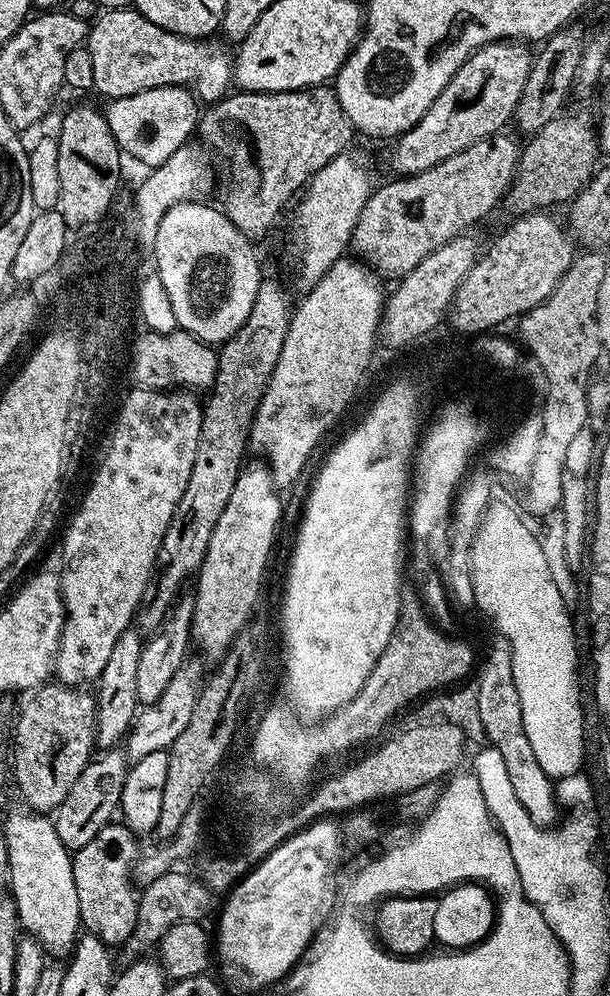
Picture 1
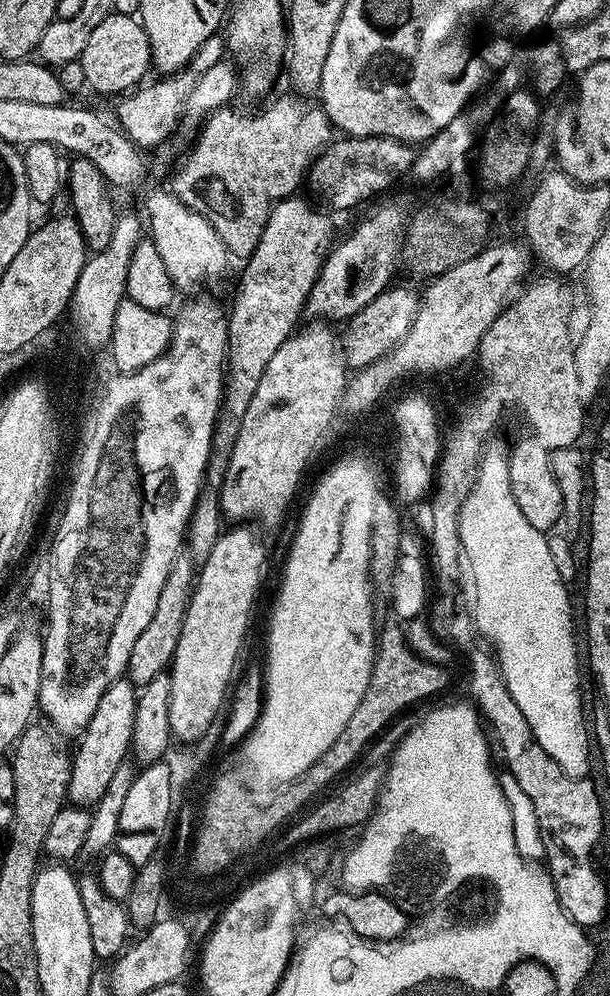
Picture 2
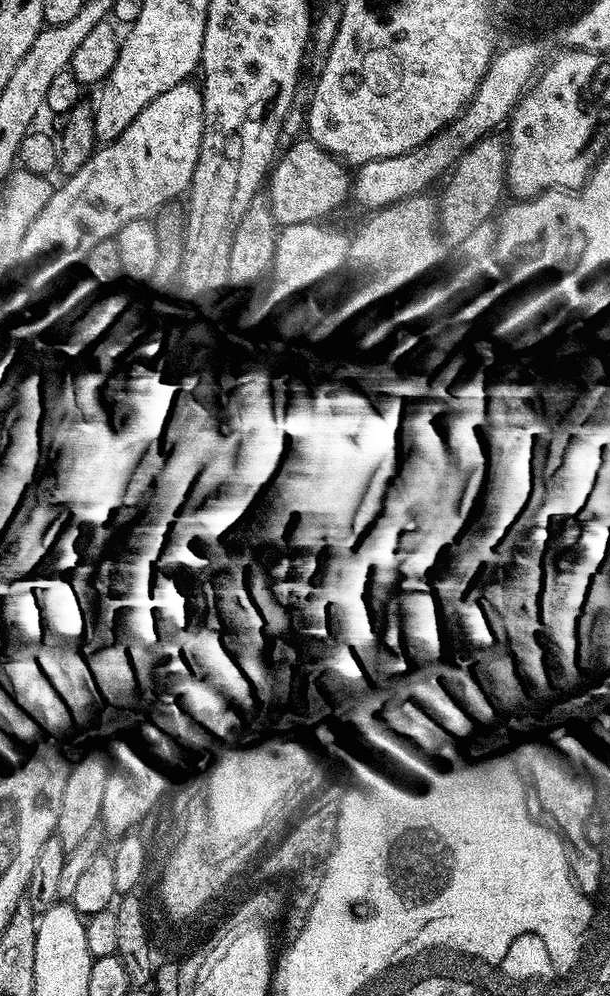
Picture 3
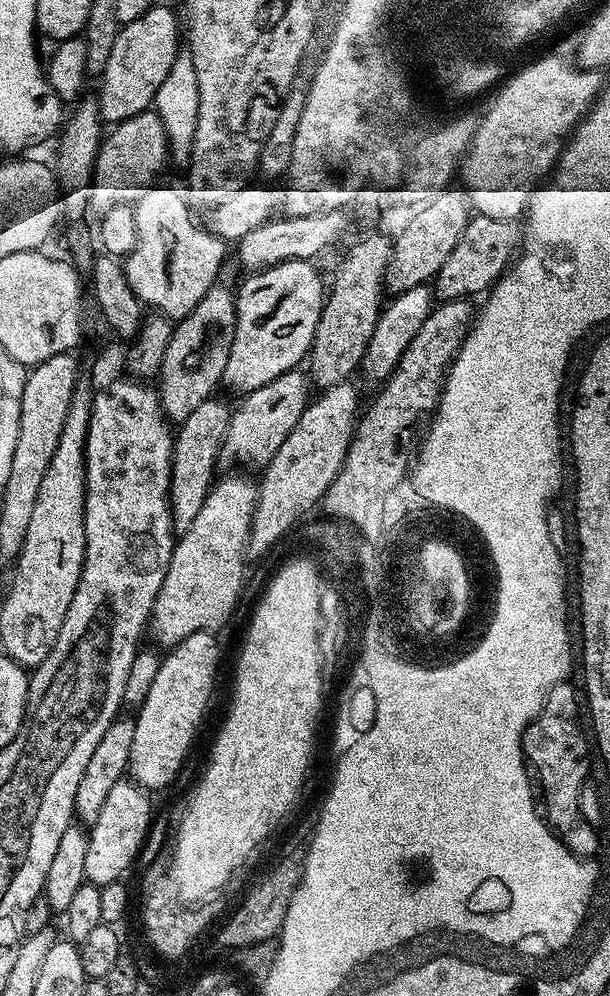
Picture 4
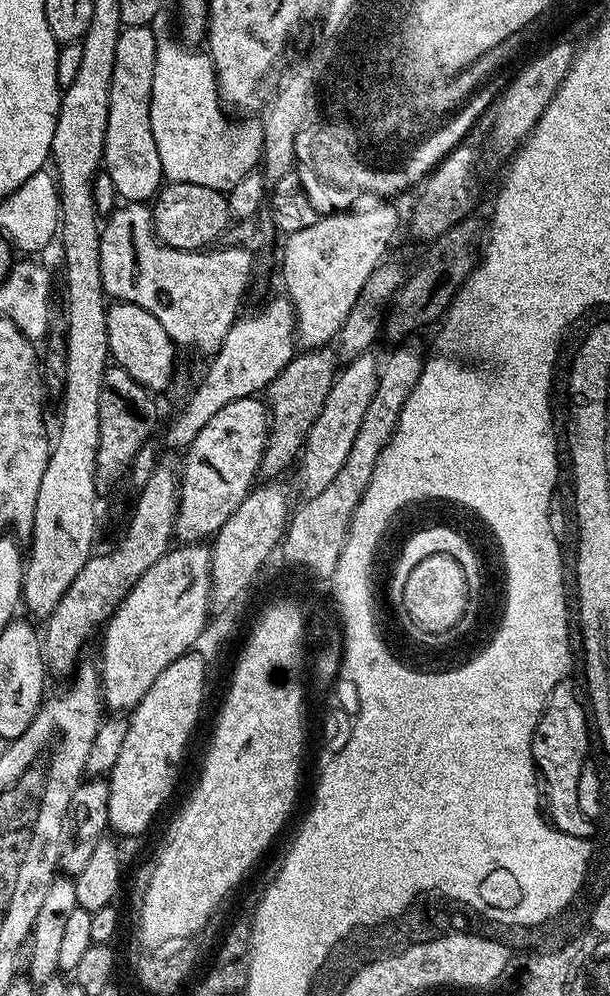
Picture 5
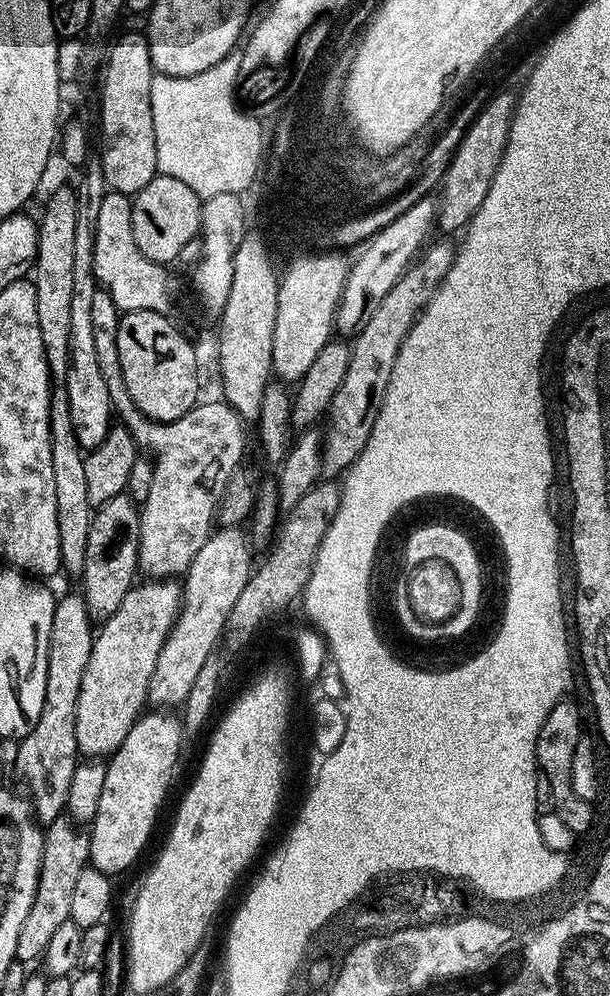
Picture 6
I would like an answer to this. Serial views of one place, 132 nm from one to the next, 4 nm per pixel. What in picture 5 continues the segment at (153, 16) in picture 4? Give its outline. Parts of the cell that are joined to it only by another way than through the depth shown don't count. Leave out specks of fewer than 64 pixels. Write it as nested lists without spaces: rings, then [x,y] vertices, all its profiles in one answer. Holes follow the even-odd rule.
[[[121,27],[118,50],[114,50],[114,78],[110,82],[110,114],[106,122],[102,168],[113,183],[117,197],[124,202],[151,201],[166,180],[151,129],[155,44],[149,27]]]

